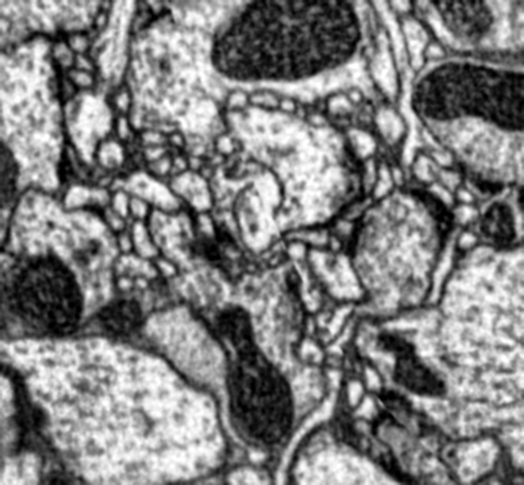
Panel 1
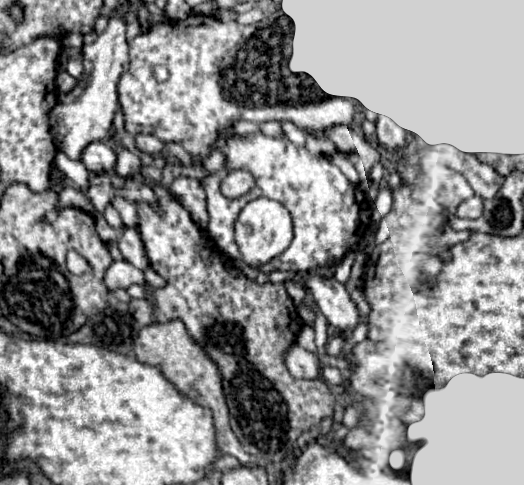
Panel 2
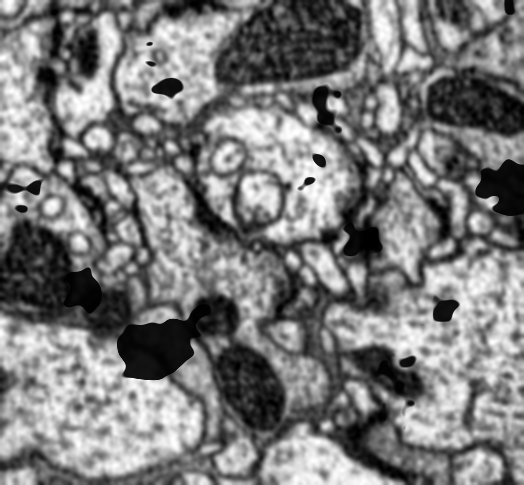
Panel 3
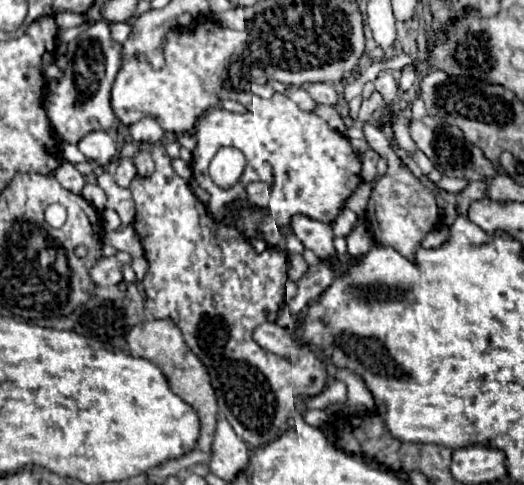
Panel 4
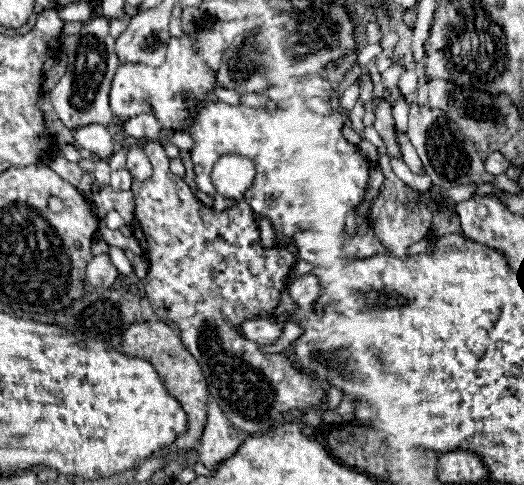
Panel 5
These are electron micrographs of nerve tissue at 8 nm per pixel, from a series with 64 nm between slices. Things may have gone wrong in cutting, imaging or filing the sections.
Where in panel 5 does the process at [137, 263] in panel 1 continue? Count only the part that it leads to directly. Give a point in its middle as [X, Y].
[101, 273]

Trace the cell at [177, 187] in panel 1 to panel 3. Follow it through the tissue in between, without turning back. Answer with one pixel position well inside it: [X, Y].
[184, 163]

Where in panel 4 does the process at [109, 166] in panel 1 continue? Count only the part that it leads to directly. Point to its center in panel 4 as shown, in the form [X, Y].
[98, 146]

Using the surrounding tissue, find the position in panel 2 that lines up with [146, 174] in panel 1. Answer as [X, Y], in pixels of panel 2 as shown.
[140, 182]

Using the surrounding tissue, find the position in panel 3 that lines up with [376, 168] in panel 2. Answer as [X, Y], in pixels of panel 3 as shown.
[376, 162]

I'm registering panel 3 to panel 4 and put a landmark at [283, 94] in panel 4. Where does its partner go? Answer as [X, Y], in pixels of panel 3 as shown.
[283, 100]

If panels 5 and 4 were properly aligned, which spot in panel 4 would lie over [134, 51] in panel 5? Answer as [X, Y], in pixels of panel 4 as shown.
[134, 57]

